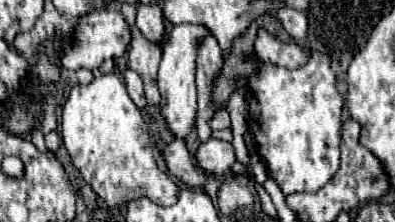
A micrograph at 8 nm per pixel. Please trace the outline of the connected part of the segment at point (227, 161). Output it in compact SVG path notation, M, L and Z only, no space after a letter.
M211 138L209 142L205 142L197 148L195 160L203 172L213 174L213 176L223 176L235 162L235 152L229 142Z

